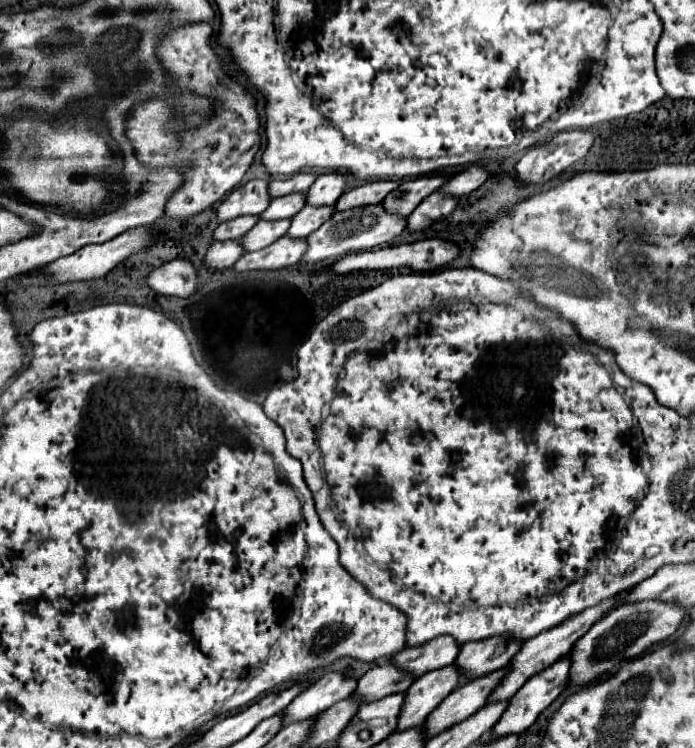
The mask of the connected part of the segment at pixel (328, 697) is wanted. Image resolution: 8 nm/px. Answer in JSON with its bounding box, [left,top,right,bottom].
[283,671,357,725]

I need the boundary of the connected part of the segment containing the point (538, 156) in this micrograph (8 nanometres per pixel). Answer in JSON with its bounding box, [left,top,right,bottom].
[515,131,593,185]

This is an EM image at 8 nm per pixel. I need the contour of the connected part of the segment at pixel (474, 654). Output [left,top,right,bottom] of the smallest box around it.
[455,637,519,679]

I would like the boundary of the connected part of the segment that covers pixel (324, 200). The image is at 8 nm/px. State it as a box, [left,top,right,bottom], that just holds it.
[305,173,347,207]

